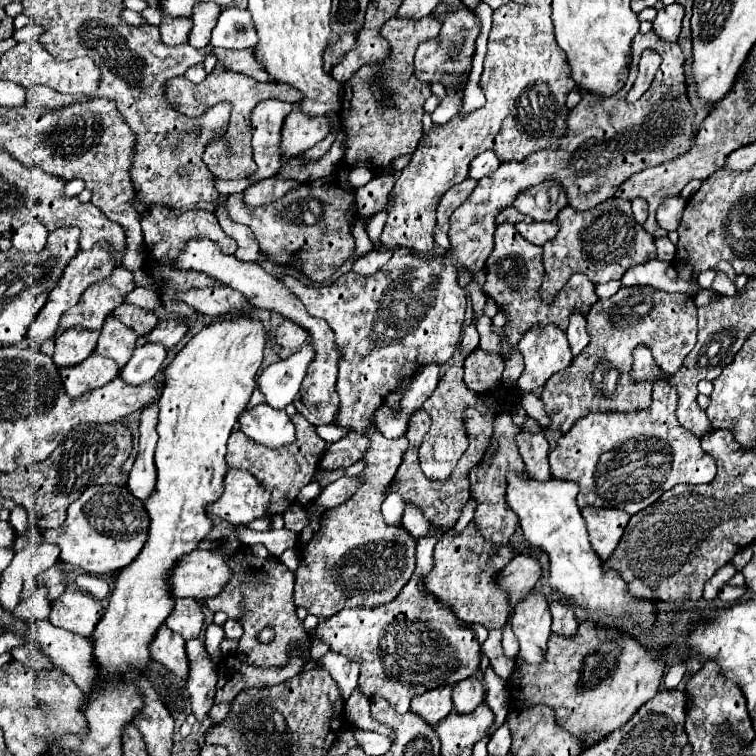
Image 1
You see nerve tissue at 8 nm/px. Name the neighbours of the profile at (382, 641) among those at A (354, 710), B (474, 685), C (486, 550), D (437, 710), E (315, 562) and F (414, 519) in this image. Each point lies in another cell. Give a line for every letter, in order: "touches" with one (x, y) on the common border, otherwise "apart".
A: touches (364, 693)
B: touches (464, 679)
C: touches (430, 591)
D: touches (428, 690)
E: touches (387, 601)
F: touches (427, 533)

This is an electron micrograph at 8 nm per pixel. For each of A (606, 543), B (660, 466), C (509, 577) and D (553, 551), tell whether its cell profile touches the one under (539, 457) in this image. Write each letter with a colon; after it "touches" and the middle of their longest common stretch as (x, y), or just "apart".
A: apart
B: touches (548, 465)
C: apart
D: touches (536, 479)

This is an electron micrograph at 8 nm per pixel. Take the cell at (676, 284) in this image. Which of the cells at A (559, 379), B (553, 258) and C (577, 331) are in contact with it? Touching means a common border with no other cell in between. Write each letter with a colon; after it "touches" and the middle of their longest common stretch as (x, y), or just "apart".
A: touches (659, 289)
B: touches (636, 265)
C: apart

